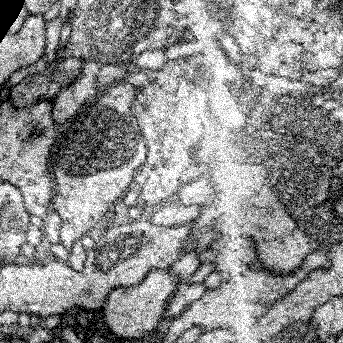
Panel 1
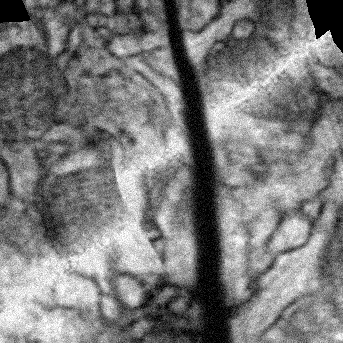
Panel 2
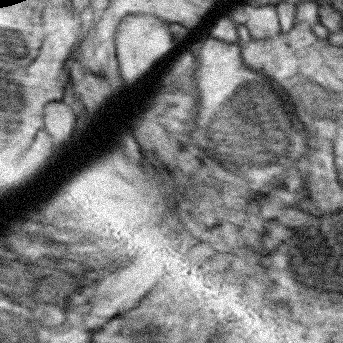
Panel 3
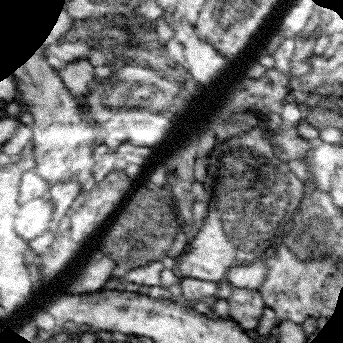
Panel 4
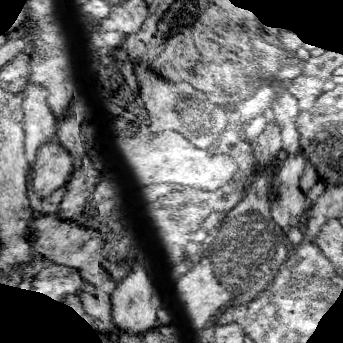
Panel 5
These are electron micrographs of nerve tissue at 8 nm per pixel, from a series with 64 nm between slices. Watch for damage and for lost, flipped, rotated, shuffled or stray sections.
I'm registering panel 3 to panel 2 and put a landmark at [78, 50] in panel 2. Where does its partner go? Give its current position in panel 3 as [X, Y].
[248, 252]

